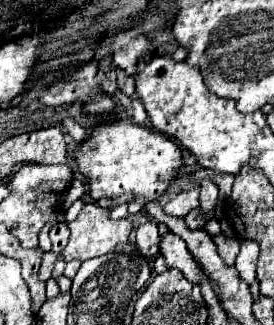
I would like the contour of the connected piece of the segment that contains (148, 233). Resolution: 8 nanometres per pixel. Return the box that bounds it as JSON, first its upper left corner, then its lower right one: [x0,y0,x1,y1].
[136,224,158,258]

